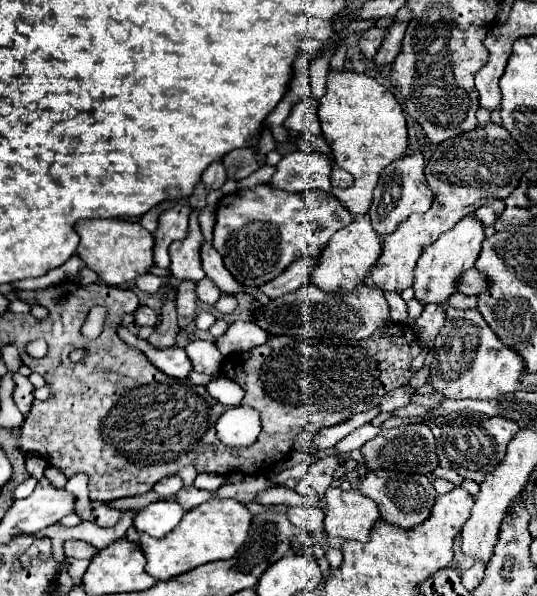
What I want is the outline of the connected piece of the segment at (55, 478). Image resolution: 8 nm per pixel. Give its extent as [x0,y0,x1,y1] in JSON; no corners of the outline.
[44,465,67,488]

